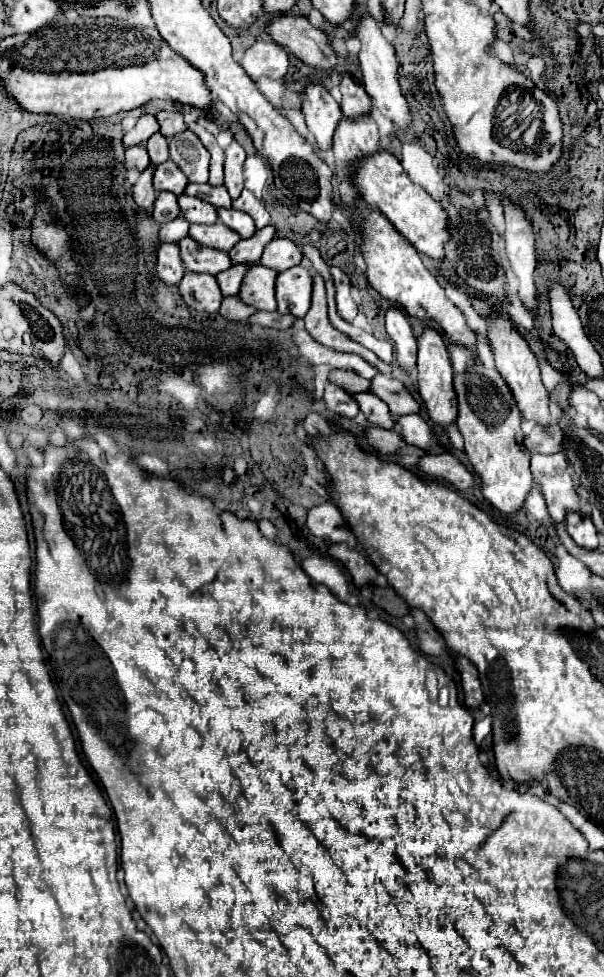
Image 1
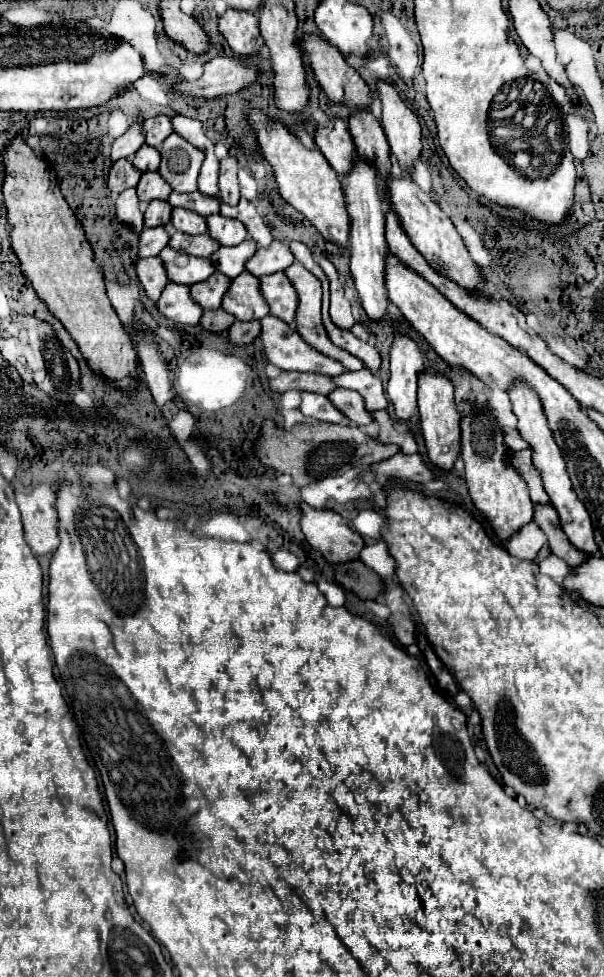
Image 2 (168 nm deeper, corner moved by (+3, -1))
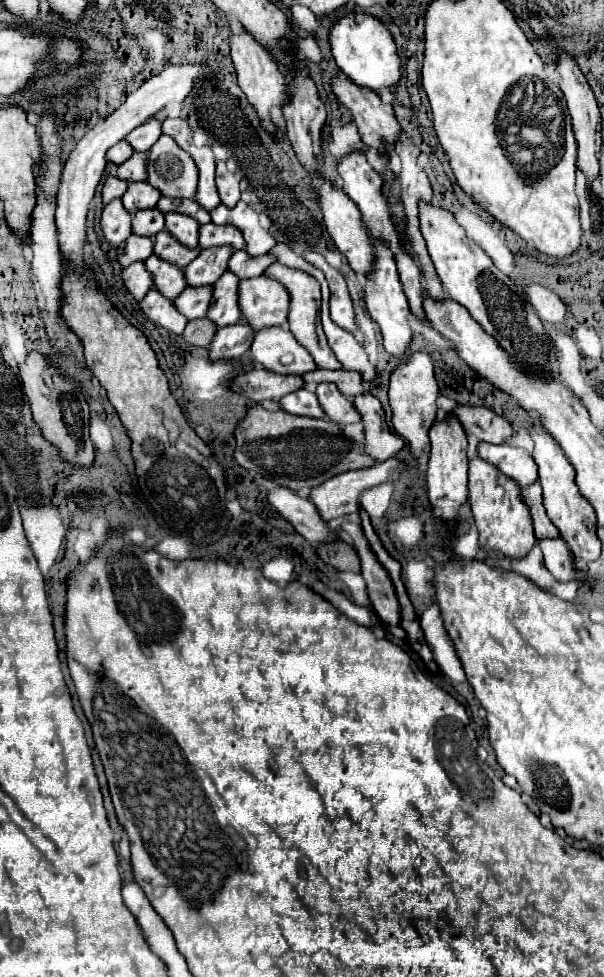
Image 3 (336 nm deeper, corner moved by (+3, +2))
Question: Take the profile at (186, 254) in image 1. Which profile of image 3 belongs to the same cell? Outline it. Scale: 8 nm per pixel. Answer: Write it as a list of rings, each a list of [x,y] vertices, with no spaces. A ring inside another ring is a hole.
[[[151,255],[145,259],[145,269],[149,269],[149,275],[153,277],[153,287],[169,299],[175,299],[185,289],[185,275],[183,269],[159,259],[157,255]]]

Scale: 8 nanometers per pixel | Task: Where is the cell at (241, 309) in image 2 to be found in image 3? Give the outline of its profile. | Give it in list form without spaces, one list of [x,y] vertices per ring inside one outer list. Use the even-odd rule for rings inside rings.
[[[223,273],[213,285],[213,297],[209,303],[207,319],[217,327],[227,327],[241,321],[241,311],[237,305],[237,285],[239,279],[233,273]]]

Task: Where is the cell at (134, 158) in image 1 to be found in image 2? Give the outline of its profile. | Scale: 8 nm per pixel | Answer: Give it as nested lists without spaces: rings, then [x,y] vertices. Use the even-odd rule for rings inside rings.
[[[121,158],[113,164],[111,172],[109,172],[109,190],[113,194],[119,194],[127,188],[133,188],[141,178],[141,172],[137,172],[137,168],[133,168],[133,162],[127,158]]]

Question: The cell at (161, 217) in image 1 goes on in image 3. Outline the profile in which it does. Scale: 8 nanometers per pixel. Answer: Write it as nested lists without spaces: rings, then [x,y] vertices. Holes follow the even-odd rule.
[[[145,209],[145,211],[137,211],[133,215],[133,233],[141,235],[141,237],[155,237],[155,233],[159,233],[165,225],[163,213],[157,209]]]

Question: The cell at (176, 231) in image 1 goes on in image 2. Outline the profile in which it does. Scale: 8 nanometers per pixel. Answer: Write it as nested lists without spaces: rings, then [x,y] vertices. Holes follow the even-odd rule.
[[[165,226],[143,228],[139,242],[141,242],[141,246],[139,246],[139,258],[157,256],[169,244],[169,232],[165,230]]]

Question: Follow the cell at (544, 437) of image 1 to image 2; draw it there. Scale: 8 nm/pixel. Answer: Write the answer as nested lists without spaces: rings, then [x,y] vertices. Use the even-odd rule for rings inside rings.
[[[503,428],[503,436],[505,436],[505,444],[509,450],[525,450],[529,448],[529,442],[515,430],[515,428]]]

